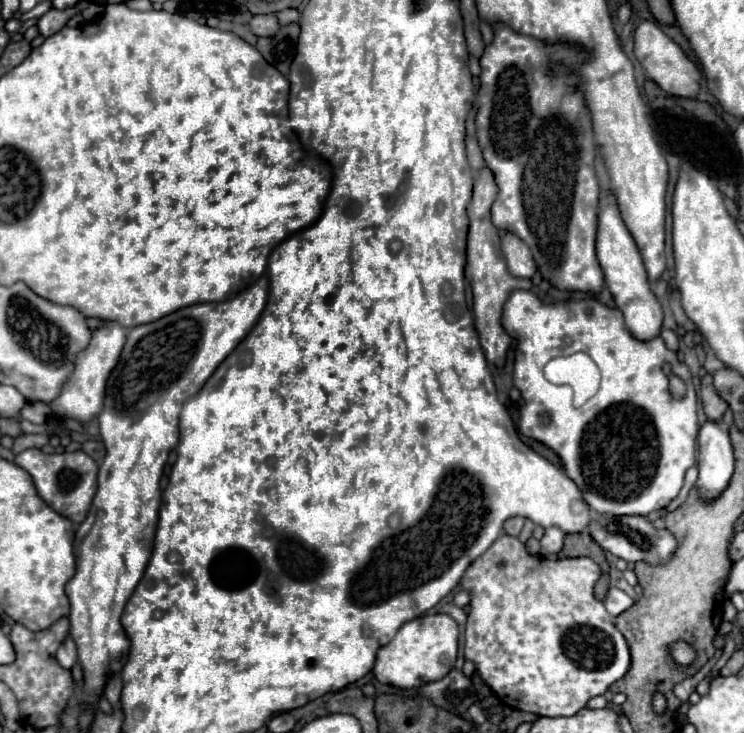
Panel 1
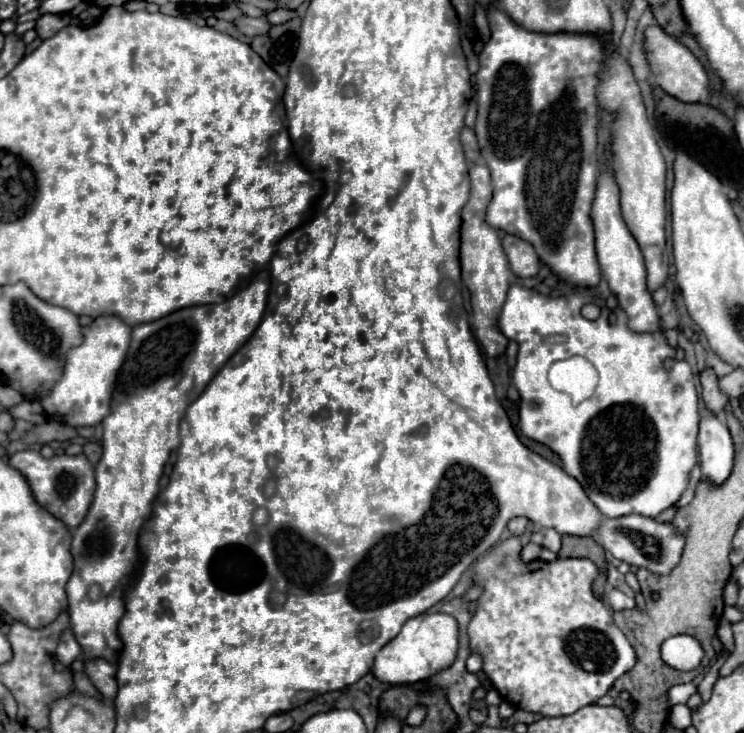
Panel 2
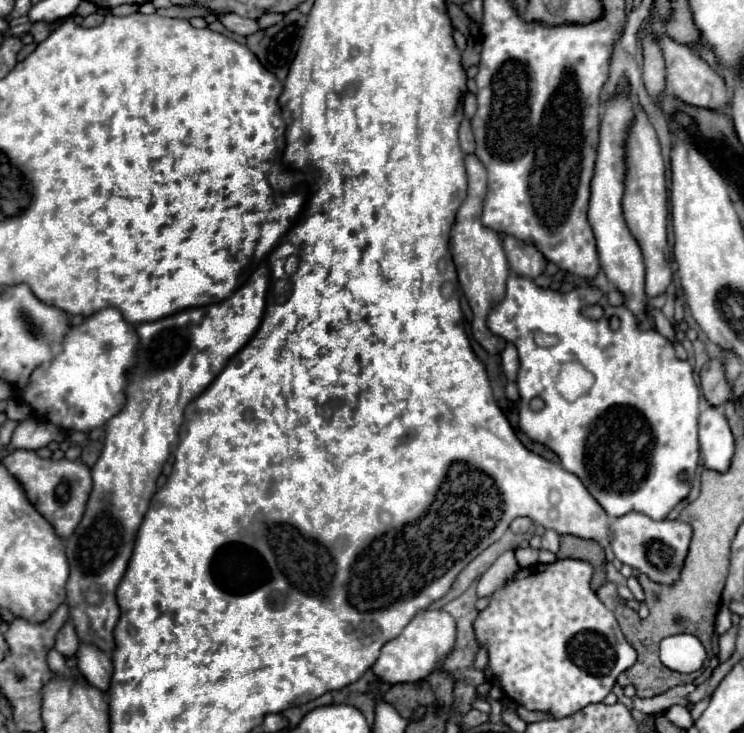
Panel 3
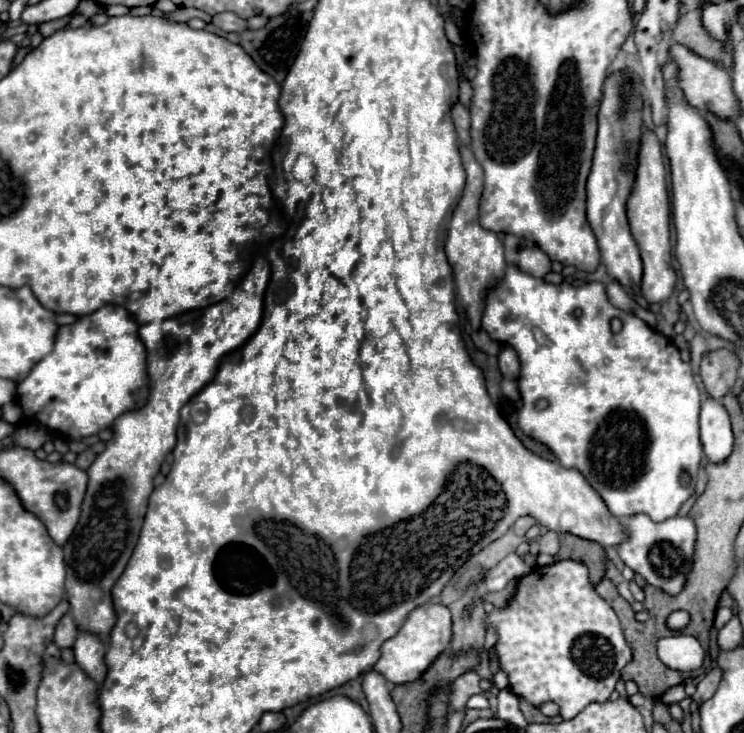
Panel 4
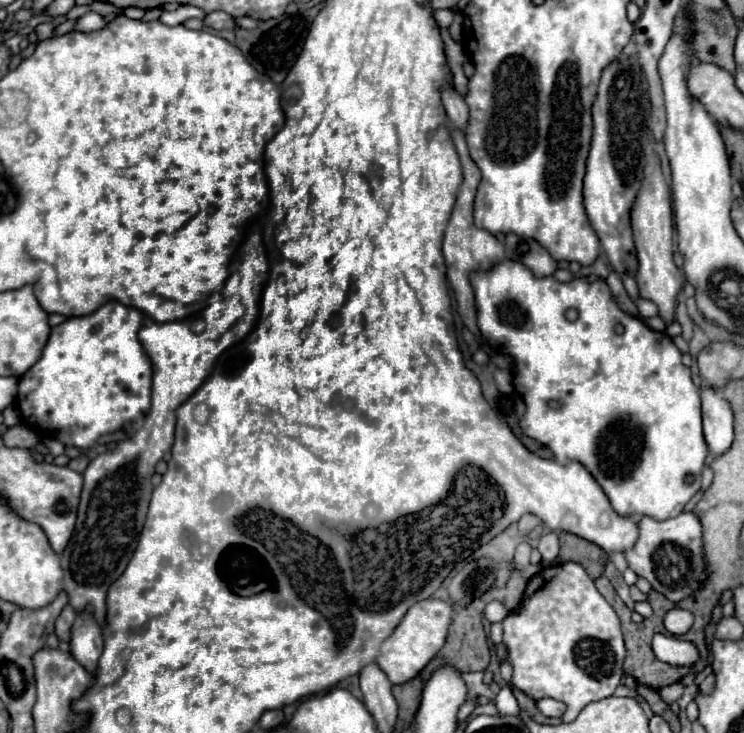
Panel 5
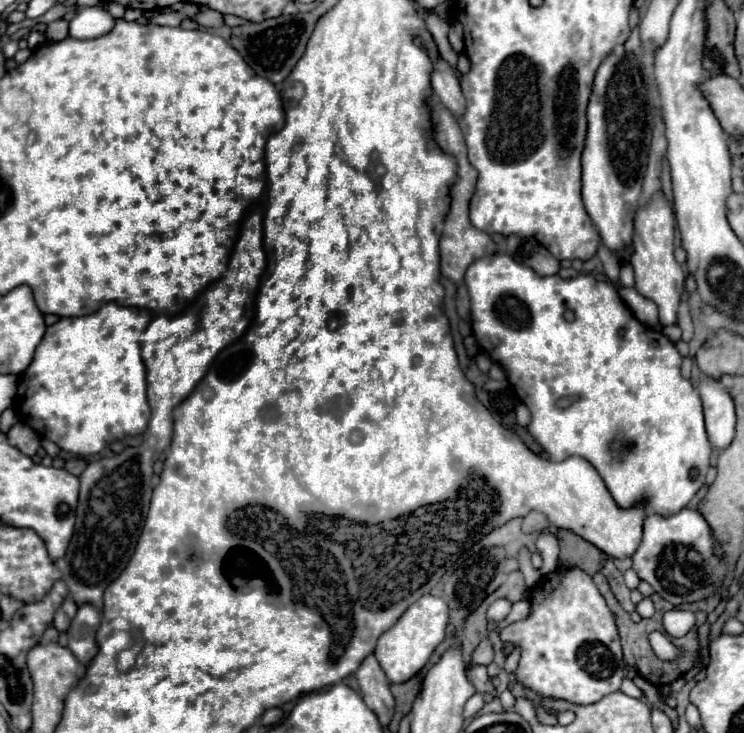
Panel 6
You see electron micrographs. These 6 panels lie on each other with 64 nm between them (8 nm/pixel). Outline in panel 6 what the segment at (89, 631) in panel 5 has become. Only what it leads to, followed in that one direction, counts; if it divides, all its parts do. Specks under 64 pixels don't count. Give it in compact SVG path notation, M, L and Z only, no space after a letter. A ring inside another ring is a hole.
M80 604L78 612L68 628L68 648L74 656L88 666L90 660L96 656L96 630L100 626L100 612L92 604Z

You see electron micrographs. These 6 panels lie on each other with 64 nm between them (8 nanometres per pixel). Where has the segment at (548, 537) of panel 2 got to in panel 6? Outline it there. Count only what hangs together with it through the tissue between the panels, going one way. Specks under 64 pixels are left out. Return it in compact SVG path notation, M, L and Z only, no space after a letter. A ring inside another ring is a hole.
M540 532L536 538L536 548L544 558L544 566L540 570L542 576L552 574L558 568L558 542L556 542L556 538L552 534Z

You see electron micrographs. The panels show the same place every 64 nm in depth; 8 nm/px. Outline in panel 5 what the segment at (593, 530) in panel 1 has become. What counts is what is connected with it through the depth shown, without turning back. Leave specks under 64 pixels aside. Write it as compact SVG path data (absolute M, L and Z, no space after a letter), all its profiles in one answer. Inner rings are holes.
M682 512L676 518L668 518L662 522L650 516L642 516L638 528L638 542L632 550L624 552L630 568L638 576L646 578L656 592L672 602L694 596L694 592L698 592L710 576L702 548L702 524L698 524L698 516L694 516L694 512Z

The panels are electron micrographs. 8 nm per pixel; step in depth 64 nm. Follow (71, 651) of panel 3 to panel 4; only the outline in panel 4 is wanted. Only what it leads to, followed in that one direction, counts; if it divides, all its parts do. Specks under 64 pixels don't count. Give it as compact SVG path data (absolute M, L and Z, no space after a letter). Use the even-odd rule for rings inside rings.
M64 614L56 626L54 642L58 644L58 648L70 648L76 640L76 632L78 632L78 626L76 626L74 618L70 614Z

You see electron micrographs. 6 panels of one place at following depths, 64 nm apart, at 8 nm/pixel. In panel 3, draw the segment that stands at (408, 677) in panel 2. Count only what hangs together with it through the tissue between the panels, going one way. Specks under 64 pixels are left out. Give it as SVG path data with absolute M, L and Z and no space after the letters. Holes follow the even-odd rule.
M432 608L420 610L410 620L410 624L400 632L400 636L382 646L380 658L372 666L372 672L388 684L418 682L426 678L438 666L438 662L452 650L454 640L456 640L456 624L446 610L432 610Z

